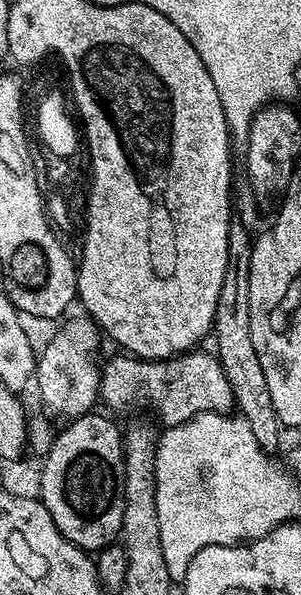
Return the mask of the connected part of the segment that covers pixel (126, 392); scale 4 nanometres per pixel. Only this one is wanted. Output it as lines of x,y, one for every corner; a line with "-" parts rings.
194,349
186,351
183,355
174,355
172,359
159,359
150,361
148,359
139,359
128,353
116,353
109,360
104,360
101,370
101,393
100,402
106,403
113,411
137,411
140,407
153,406
157,410
159,418
165,422
166,428
177,427
189,419
202,415
205,411
220,411
229,413
234,410
233,394
231,385
227,385
227,377
223,373
220,361
216,354
209,355
205,349

